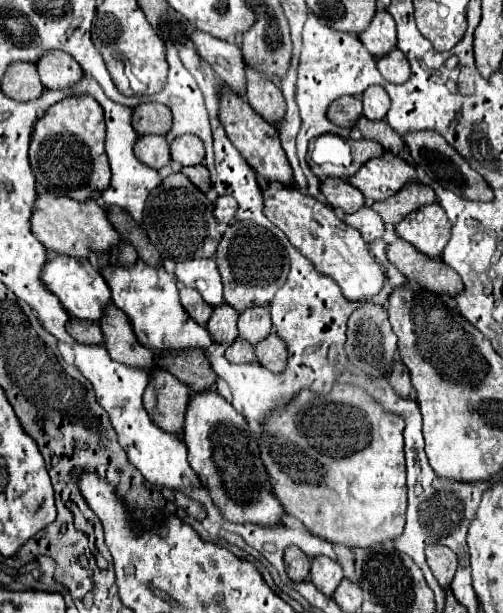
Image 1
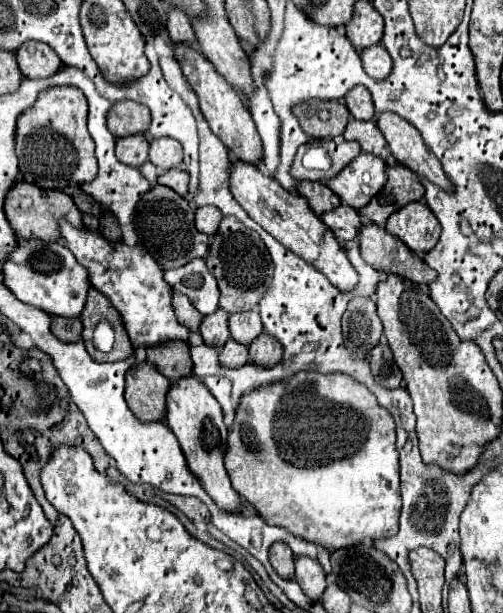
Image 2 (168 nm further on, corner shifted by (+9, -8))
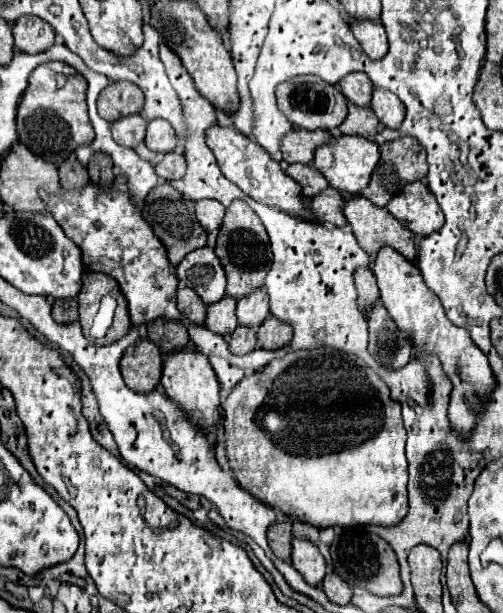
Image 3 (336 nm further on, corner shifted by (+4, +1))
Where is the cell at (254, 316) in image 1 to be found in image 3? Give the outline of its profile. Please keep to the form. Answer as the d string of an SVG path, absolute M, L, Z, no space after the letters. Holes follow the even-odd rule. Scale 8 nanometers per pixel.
M254 290L252 294L238 300L236 316L242 326L258 328L268 318L268 294L264 290Z

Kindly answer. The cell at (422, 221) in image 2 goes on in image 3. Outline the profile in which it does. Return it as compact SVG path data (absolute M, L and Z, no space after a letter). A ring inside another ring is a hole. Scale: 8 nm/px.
M424 182L404 186L404 190L386 208L398 222L422 238L444 226L444 214L436 202L436 196Z

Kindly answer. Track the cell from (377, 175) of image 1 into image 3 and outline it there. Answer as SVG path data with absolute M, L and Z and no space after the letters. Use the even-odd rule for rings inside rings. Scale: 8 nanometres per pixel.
M340 136L330 144L320 146L314 154L314 166L326 176L330 186L340 190L342 194L360 194L368 186L378 160L380 160L378 144L360 136Z

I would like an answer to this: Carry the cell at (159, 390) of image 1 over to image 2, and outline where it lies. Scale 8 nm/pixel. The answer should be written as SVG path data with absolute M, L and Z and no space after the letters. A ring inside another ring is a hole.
M149 361L137 363L127 371L125 401L141 421L161 421L165 415L165 397L169 379L159 375Z

